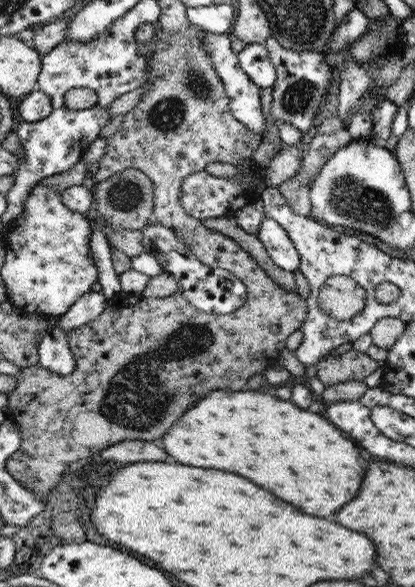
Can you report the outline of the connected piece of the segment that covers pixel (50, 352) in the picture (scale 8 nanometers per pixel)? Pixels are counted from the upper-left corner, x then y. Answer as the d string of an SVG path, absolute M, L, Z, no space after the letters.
M56 326L52 327L40 340L37 346L39 365L42 369L69 376L76 370L76 359L70 352L65 332Z

